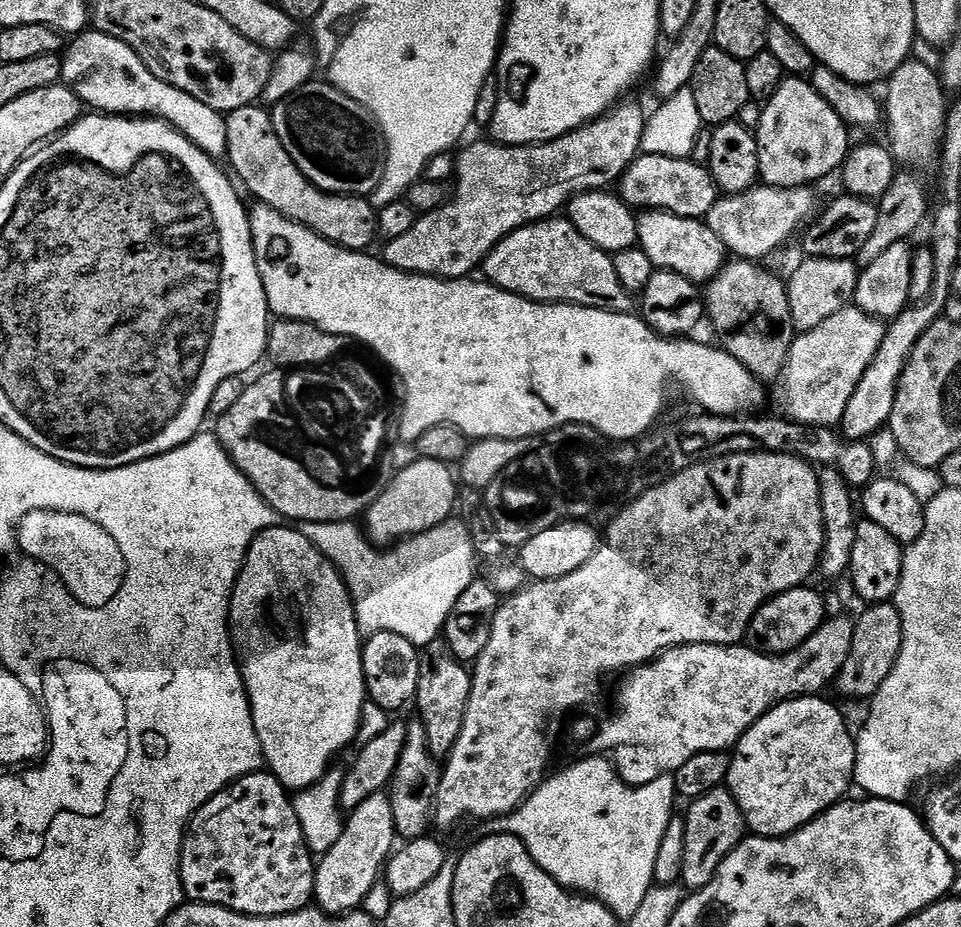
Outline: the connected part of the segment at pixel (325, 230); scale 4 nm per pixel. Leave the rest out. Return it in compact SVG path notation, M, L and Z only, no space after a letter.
M242 106L238 110L227 113L225 119L227 163L232 163L231 171L236 171L235 179L248 187L252 196L260 199L265 208L272 208L287 220L309 228L323 240L329 240L339 248L349 248L351 252L362 252L371 249L372 239L377 239L377 209L367 199L358 196L332 196L314 186L294 166L290 154L286 154L286 146L278 142L278 134L274 130L274 122L267 111L256 106Z

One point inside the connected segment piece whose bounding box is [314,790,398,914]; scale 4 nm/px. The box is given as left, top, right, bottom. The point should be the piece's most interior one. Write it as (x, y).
(353, 864)

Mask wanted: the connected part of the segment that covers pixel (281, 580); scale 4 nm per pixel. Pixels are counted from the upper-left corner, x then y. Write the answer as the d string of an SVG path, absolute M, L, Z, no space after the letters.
M277 526L266 528L257 536L256 541L248 547L244 562L240 565L240 574L236 577L236 584L232 587L232 596L228 606L228 626L230 639L234 645L235 655L238 657L240 674L244 678L244 690L248 694L248 707L252 710L252 725L256 731L259 751L264 751L267 771L275 776L285 789L301 790L311 787L320 780L333 763L332 755L340 752L356 736L360 728L360 715L366 705L364 671L360 661L362 651L362 629L356 623L356 605L352 603L352 593L344 577L336 571L336 565L326 559L313 544L306 539L295 527Z

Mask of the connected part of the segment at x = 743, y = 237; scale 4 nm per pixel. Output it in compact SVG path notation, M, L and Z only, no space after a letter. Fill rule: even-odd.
M757 186L751 192L745 192L731 198L720 198L712 207L706 217L708 227L714 229L723 240L725 249L737 257L753 262L763 261L763 256L768 256L779 244L788 240L788 235L807 218L812 212L812 196L807 187L803 188L769 188Z

